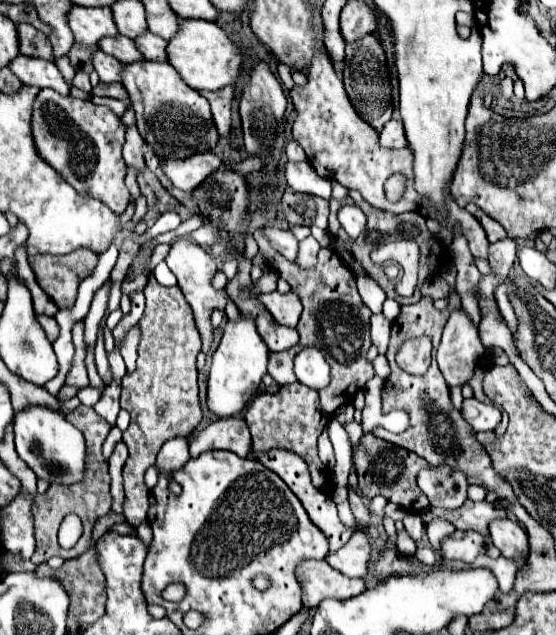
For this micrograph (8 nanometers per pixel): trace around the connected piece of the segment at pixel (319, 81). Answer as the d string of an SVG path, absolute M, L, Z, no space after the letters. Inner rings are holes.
M323 50L315 52L313 62L307 70L307 84L305 88L293 88L291 98L297 110L297 118L293 122L295 126L295 142L301 144L305 150L309 162L317 170L319 176L337 180L339 184L347 186L351 190L359 190L363 198L385 212L405 212L405 210L417 210L425 198L421 198L413 188L413 154L411 148L401 150L383 150L379 146L379 134L373 126L369 126L359 114L355 112L353 104L349 102L349 96L343 88L343 82L333 70L333 64ZM403 172L407 176L407 192L401 198L401 202L393 204L385 198L383 184L385 180L395 174Z

